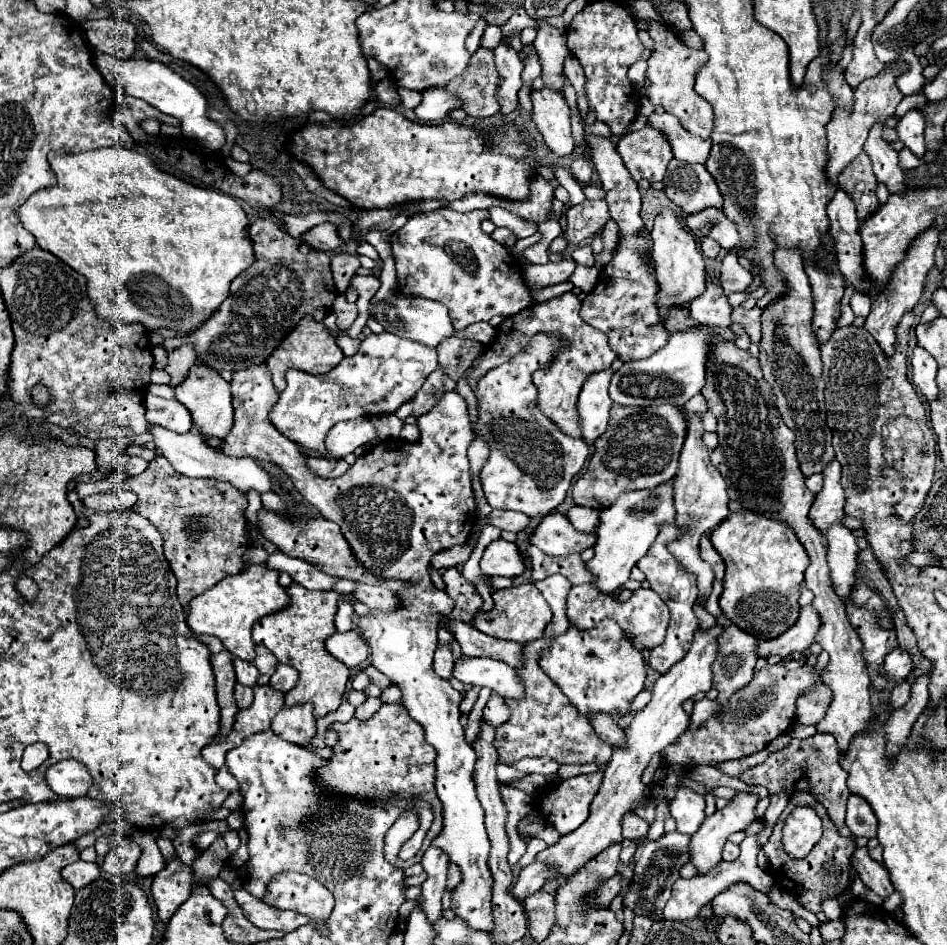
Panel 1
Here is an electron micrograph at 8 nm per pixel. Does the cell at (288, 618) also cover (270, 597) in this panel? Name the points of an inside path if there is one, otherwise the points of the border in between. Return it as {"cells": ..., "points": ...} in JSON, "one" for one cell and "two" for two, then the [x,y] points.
{"cells":"two","points":[[256,644],[252,638],[253,625],[259,619],[275,614],[277,611],[282,611],[290,605],[290,597],[286,589]]}

